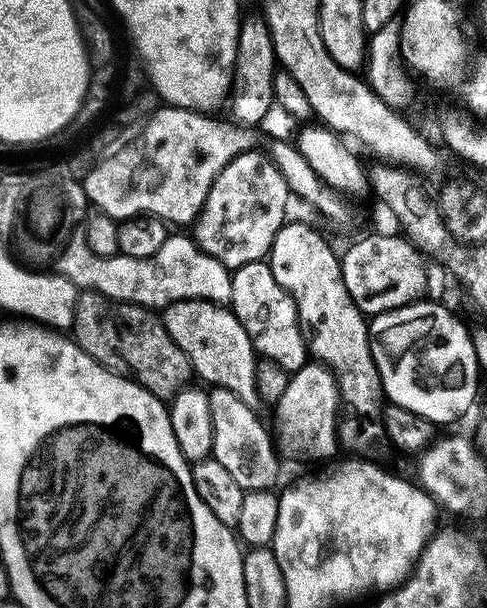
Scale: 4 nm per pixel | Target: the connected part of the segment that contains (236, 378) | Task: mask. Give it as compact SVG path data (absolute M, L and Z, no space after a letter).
M178 299L167 304L161 318L169 337L185 352L192 372L200 375L204 384L229 389L229 393L237 393L250 407L260 406L255 384L257 352L234 311L207 299Z

